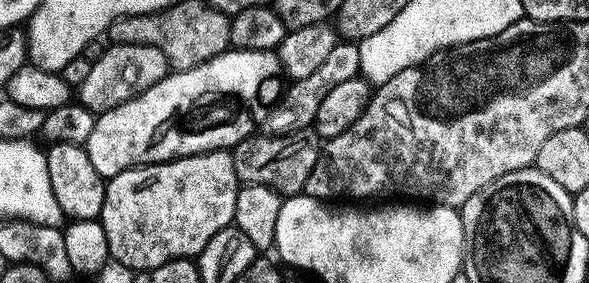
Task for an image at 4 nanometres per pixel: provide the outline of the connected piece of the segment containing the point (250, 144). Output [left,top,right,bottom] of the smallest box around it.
[231,130,321,198]

